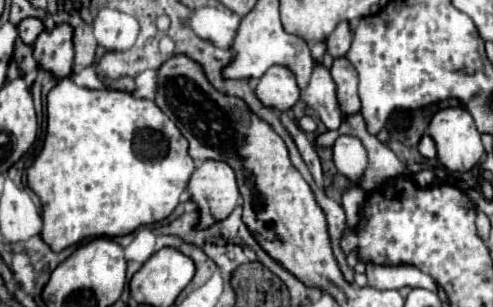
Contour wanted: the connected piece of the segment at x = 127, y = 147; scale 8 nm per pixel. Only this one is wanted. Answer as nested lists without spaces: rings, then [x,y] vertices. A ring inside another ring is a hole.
[[[63,77],[47,95],[47,135],[43,151],[27,169],[27,185],[43,205],[41,239],[53,251],[63,251],[87,237],[119,237],[133,233],[141,225],[169,217],[195,171],[187,147],[187,139],[153,101],[135,99],[129,93],[113,89],[83,89],[71,77]]]

